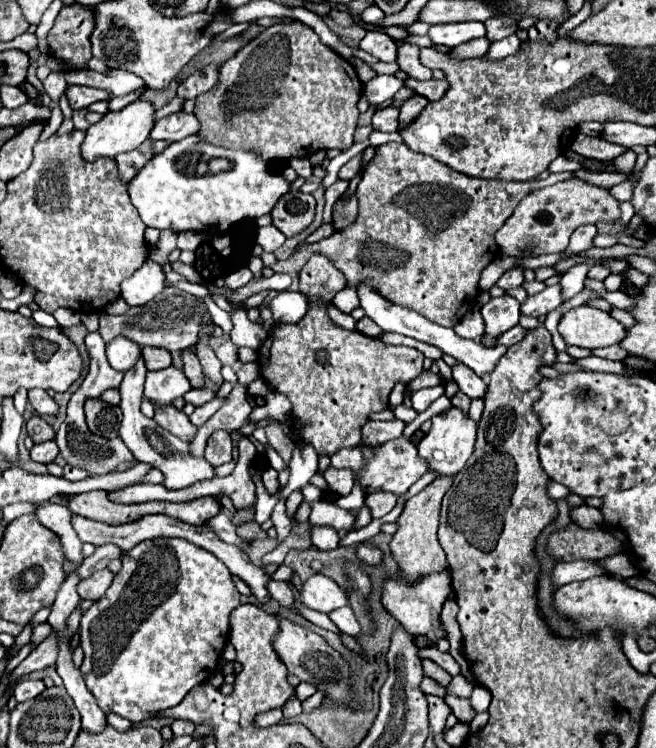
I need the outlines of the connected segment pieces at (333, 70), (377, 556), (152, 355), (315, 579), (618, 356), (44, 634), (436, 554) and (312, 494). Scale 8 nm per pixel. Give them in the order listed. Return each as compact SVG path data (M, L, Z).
M273 24L261 30L255 40L243 46L221 66L219 84L197 96L193 114L201 122L199 136L211 144L253 150L259 152L265 160L287 160L309 156L309 148L311 154L329 148L351 148L359 118L359 96L361 82L355 68L345 58L329 50L321 40L293 40L293 24Z
M359 542L357 544L357 558L363 562L363 564L369 564L369 566L379 566L381 564L381 558L383 558L383 552L369 544L369 542Z
M143 348L143 358L149 370L161 370L171 366L171 354L163 348Z
M313 574L303 586L301 602L307 608L329 614L329 612L333 612L337 608L347 606L347 594L331 578L327 578L323 574Z
M611 346L611 348L597 348L597 350L593 350L593 354L595 356L599 356L599 358L607 358L607 360L625 360L627 356L629 356L629 352L625 350L625 348L621 348L621 346Z
M47 622L38 625L32 632L30 642L35 646L38 645L50 635L51 631L52 628Z
M437 476L427 488L423 488L419 494L407 500L403 514L399 516L399 530L395 532L391 540L391 552L401 568L401 576L407 580L417 580L419 576L439 572L447 568L445 552L437 540L437 526L439 526L439 510L441 510L441 498L449 490L453 482L453 476Z
M306 484L301 488L301 492L304 496L304 500L308 502L320 502L324 500L324 493L314 485Z

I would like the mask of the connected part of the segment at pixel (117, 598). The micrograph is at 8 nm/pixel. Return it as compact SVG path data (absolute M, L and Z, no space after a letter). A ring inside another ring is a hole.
M153 538L153 540L143 540L131 552L127 552L121 562L123 562L123 566L115 574L111 588L81 618L79 634L81 634L83 652L85 652L85 658L83 658L83 664L81 664L81 674L85 678L87 688L97 698L97 704L99 704L99 708L105 714L113 712L113 714L117 714L121 718L127 718L131 724L139 724L143 720L157 718L159 712L163 712L167 708L177 706L187 696L187 692L193 686L211 680L211 676L217 672L223 648L225 648L225 644L229 640L229 614L239 606L239 596L241 594L237 592L235 584L231 582L231 572L227 570L227 566L219 558L215 558L207 550L203 550L203 548L199 548L199 546L195 546L195 544L187 542L187 540L181 540L181 538Z

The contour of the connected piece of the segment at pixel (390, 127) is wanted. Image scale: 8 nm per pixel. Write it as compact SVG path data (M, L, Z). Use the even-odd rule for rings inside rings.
M385 106L385 108L377 108L375 116L373 116L373 128L379 132L395 132L397 124L399 124L399 108L395 106Z

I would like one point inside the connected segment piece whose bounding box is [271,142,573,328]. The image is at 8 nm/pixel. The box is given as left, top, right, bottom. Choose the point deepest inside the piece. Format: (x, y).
(395, 244)

